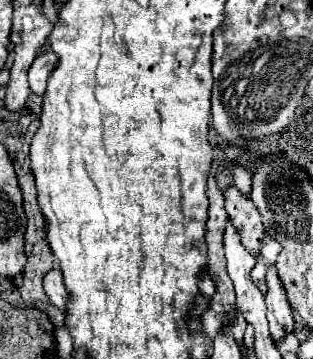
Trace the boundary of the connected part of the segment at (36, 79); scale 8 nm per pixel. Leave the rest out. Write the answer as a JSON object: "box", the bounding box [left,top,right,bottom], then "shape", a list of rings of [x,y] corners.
{"box":[28,50,56,96],"shape":[[[52,50],[36,56],[36,60],[32,62],[32,66],[28,70],[28,82],[30,82],[32,92],[36,92],[38,96],[44,96],[46,80],[52,74],[52,68],[56,68],[56,52],[52,52]]]}

